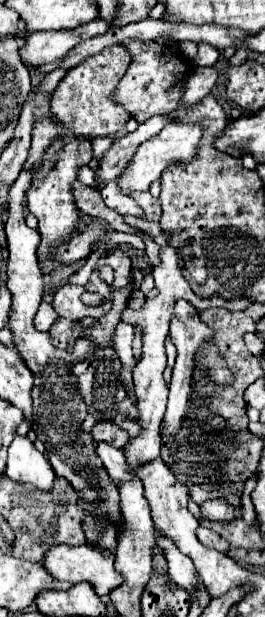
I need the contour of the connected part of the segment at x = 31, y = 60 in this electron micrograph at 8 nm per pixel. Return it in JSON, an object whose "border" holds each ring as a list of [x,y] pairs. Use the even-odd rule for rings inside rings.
{"border":[[[92,20],[90,24],[82,24],[70,32],[32,32],[24,36],[24,44],[20,46],[20,60],[28,66],[44,66],[62,58],[70,48],[78,42],[104,34],[108,24],[102,20]]]}

